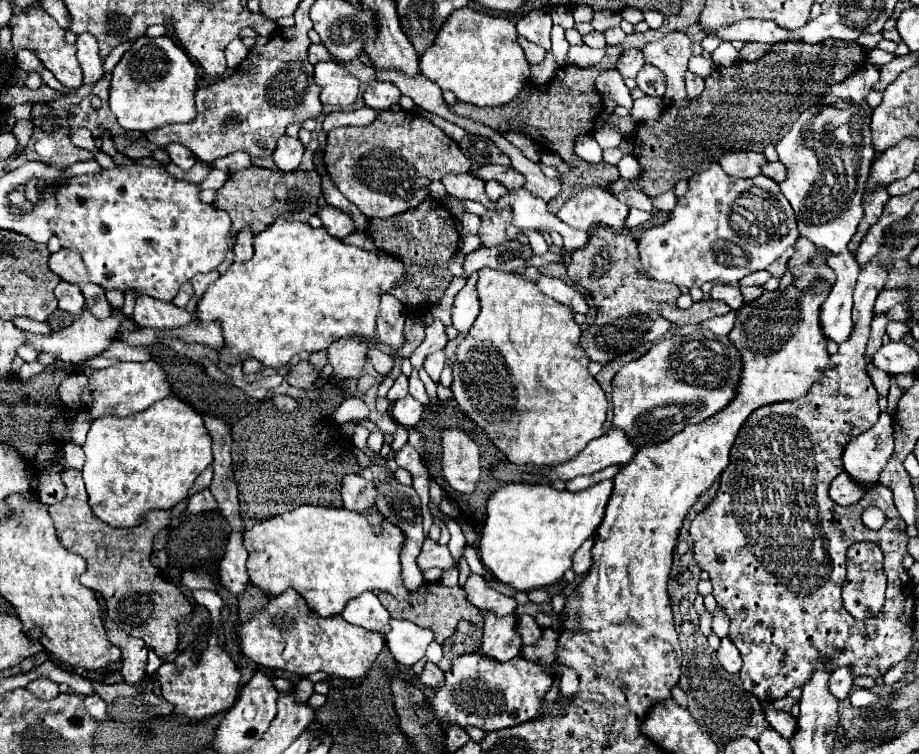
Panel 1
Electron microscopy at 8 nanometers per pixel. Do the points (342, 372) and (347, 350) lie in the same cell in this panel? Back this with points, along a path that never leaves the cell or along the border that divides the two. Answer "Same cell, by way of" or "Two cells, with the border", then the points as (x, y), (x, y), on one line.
Same cell, by way of (347, 362)

